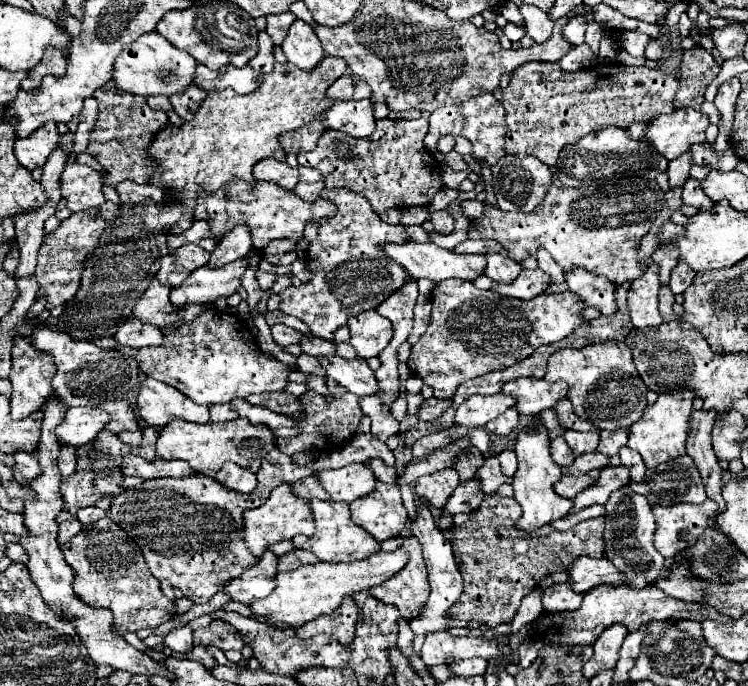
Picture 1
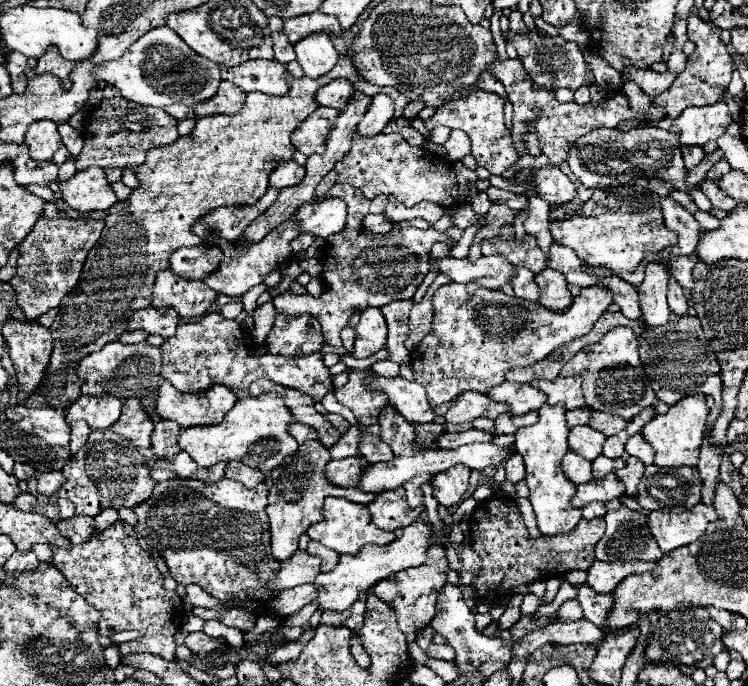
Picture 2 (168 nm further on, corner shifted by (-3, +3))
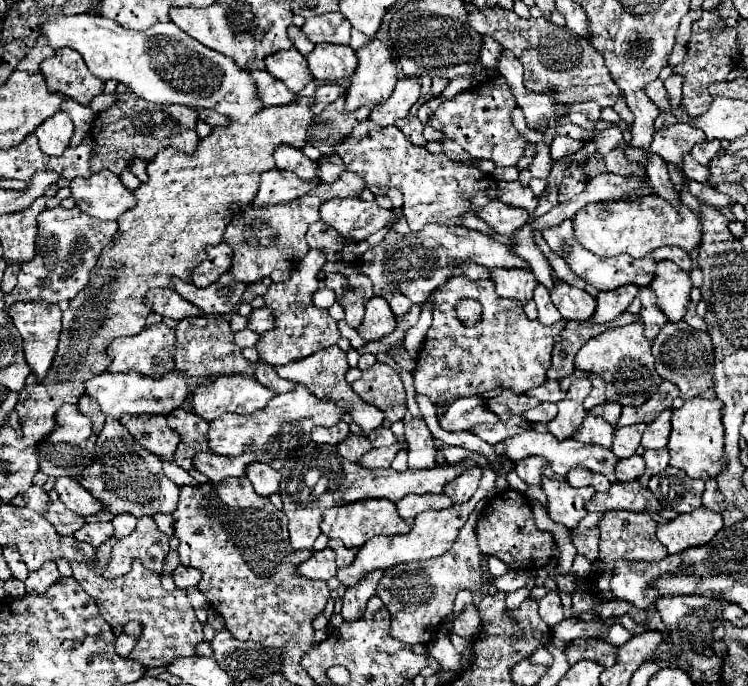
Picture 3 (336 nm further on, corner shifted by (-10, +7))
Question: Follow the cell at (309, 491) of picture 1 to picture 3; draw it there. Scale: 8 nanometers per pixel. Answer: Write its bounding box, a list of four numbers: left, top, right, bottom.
[359,443,403,469]

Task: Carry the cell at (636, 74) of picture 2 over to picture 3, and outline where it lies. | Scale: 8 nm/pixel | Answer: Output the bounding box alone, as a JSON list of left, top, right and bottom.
[645,79,671,113]

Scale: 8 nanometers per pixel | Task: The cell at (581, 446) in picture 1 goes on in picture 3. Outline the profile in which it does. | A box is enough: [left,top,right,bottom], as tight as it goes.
[573,415,615,447]

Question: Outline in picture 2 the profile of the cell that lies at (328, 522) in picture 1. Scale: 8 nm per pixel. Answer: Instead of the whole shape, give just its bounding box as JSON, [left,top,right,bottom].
[308,497,396,555]

